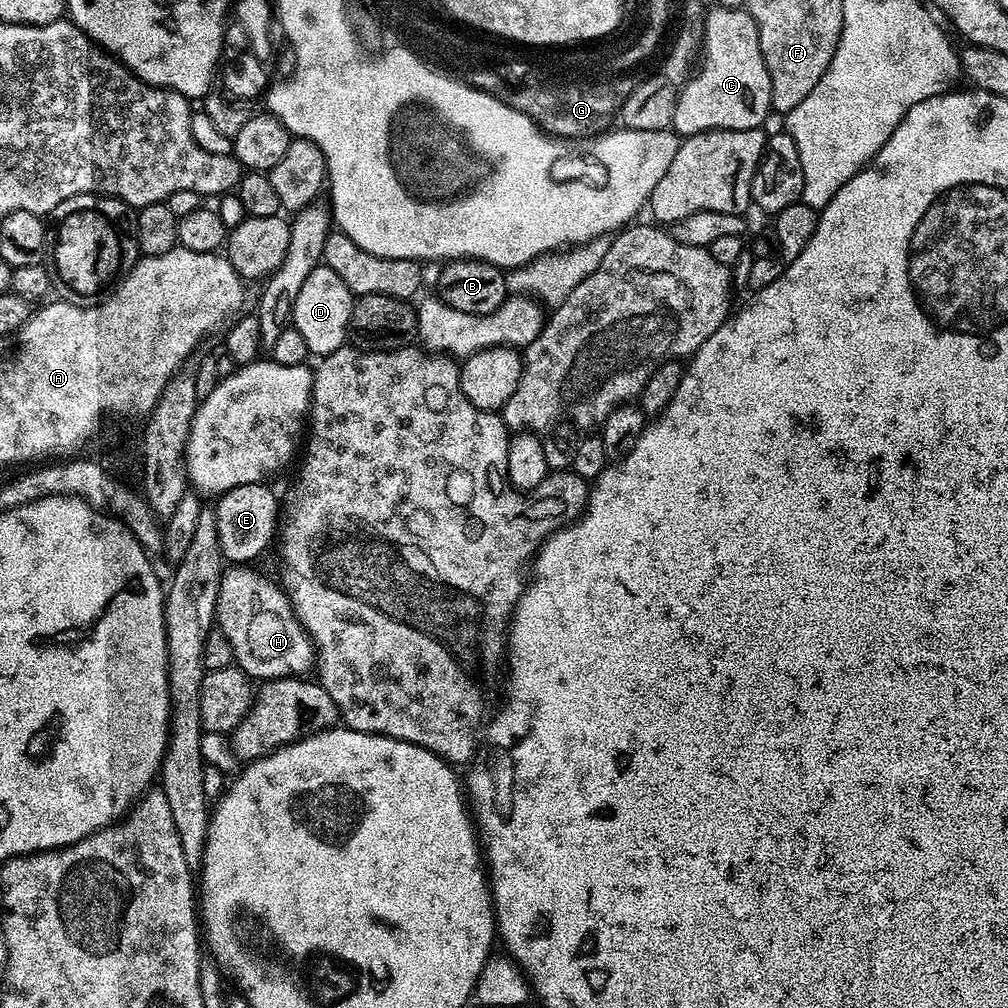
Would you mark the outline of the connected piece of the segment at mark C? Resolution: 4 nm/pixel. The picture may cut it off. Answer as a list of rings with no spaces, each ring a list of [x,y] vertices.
[[[713,7],[703,17],[704,37],[708,57],[704,60],[704,69],[698,71],[679,89],[672,128],[681,137],[693,136],[699,132],[709,132],[711,128],[722,130],[750,130],[761,127],[764,119],[772,112],[772,95],[770,94],[770,74],[762,58],[762,46],[758,26],[754,18],[743,7]]]

